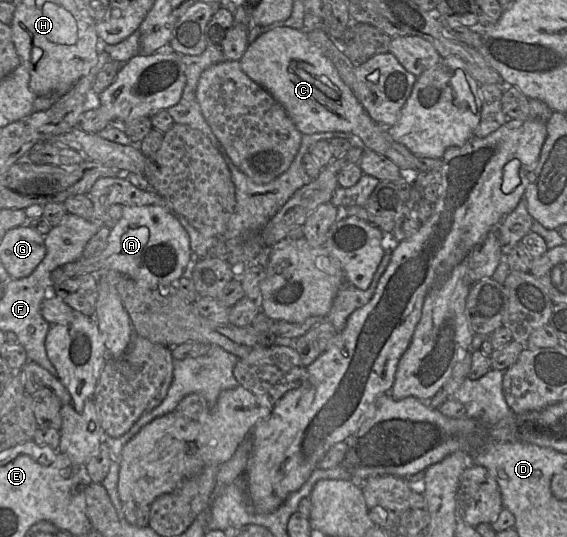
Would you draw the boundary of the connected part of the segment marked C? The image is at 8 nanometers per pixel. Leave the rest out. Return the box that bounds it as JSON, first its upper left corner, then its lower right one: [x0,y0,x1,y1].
[239,26,416,174]

